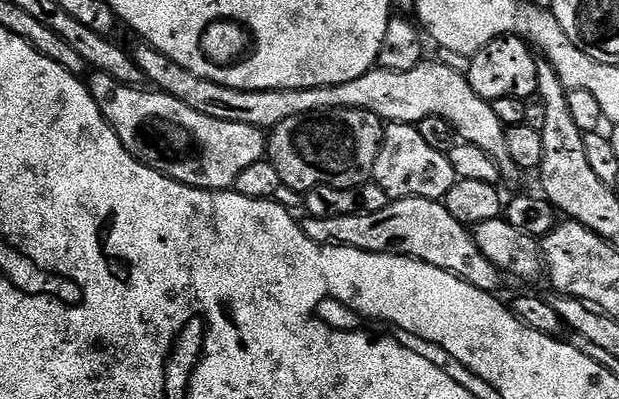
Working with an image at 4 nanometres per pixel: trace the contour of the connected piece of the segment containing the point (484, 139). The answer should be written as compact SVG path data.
M139 44L139 47L133 50L133 57L144 79L154 89L181 100L181 104L189 104L193 112L213 116L215 120L249 124L261 131L270 132L274 126L281 124L281 120L289 116L350 106L373 112L378 118L383 119L384 123L418 124L429 116L441 116L441 120L449 123L460 139L464 138L469 145L476 146L485 157L492 158L505 177L511 178L517 174L517 167L513 164L507 147L507 127L501 120L497 120L497 112L493 112L491 103L477 96L477 92L473 92L466 73L459 71L458 74L453 67L446 66L443 62L424 60L417 68L409 68L409 72L372 68L357 76L357 80L349 80L336 86L296 90L242 90L217 84L213 80L205 80L189 72L189 68L181 68L181 64L169 60L169 56L165 56L157 48L146 44Z

